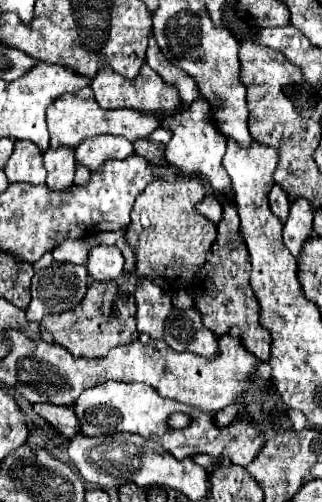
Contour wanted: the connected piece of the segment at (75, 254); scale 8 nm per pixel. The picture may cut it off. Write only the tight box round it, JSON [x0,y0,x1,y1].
[53,230,123,264]

